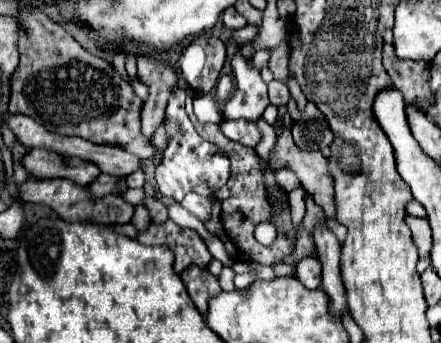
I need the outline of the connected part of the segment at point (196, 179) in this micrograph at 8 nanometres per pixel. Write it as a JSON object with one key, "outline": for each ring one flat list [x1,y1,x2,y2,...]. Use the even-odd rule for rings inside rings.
{"outline":[[177,87,171,93,165,119,167,123,171,123,171,131,179,131,179,135,171,135,171,143,163,151,163,163,155,171,157,191,163,197,169,197,177,203,181,203,189,191,195,191,203,197,211,197,229,179,229,159,227,155,223,155,221,159,221,151,217,149,217,145,205,141,203,137,199,137,195,129,191,129,191,121,185,113,185,89,183,87],[221,161,223,161,223,167,221,167]]}

